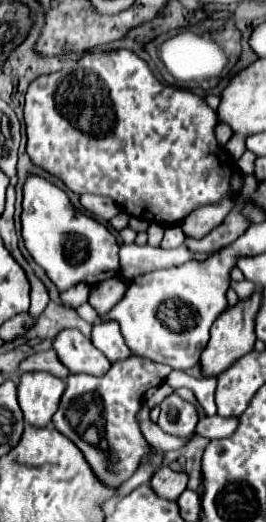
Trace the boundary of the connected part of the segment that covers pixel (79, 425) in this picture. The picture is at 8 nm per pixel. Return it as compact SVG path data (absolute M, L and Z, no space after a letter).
M131 356L127 360L115 362L103 378L87 374L71 374L67 378L67 390L61 398L59 410L53 416L53 426L77 444L91 472L95 472L97 480L105 486L117 490L133 476L149 452L149 444L143 438L137 422L137 412L141 410L143 394L149 388L163 384L169 372L171 368L165 364Z

